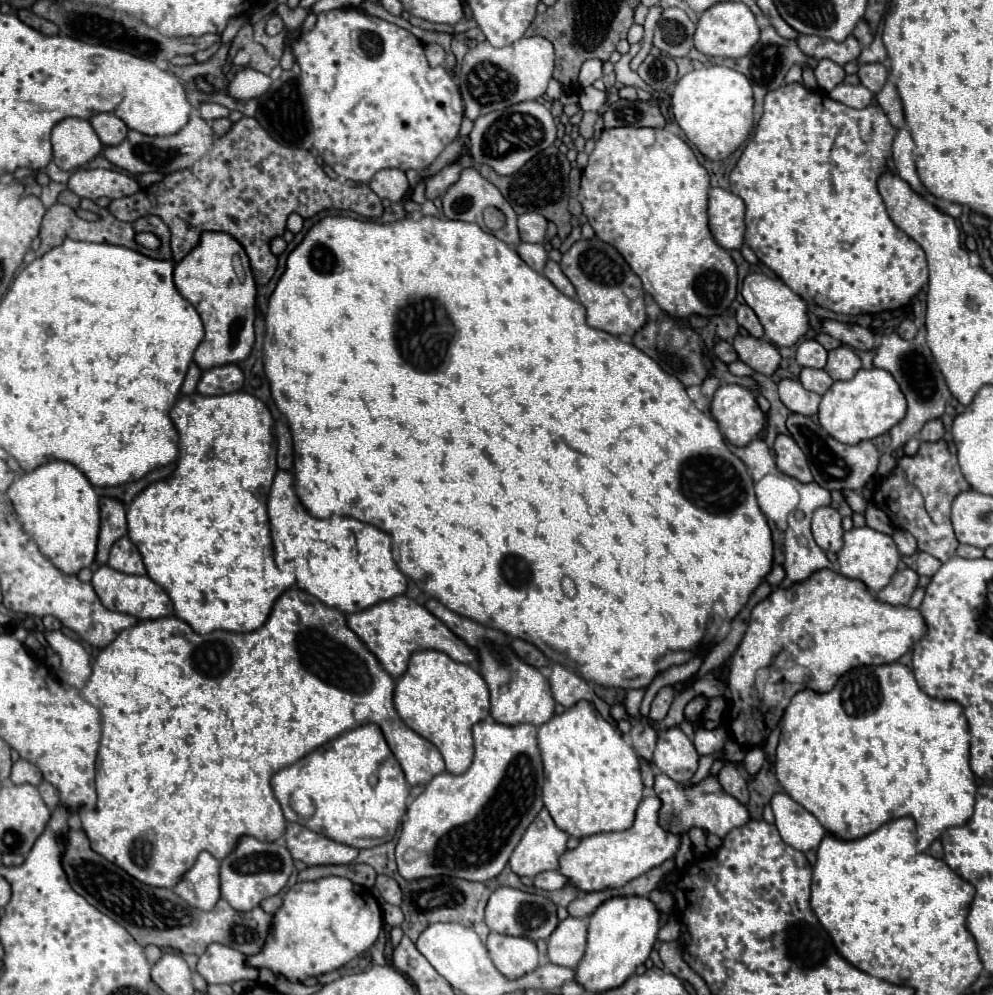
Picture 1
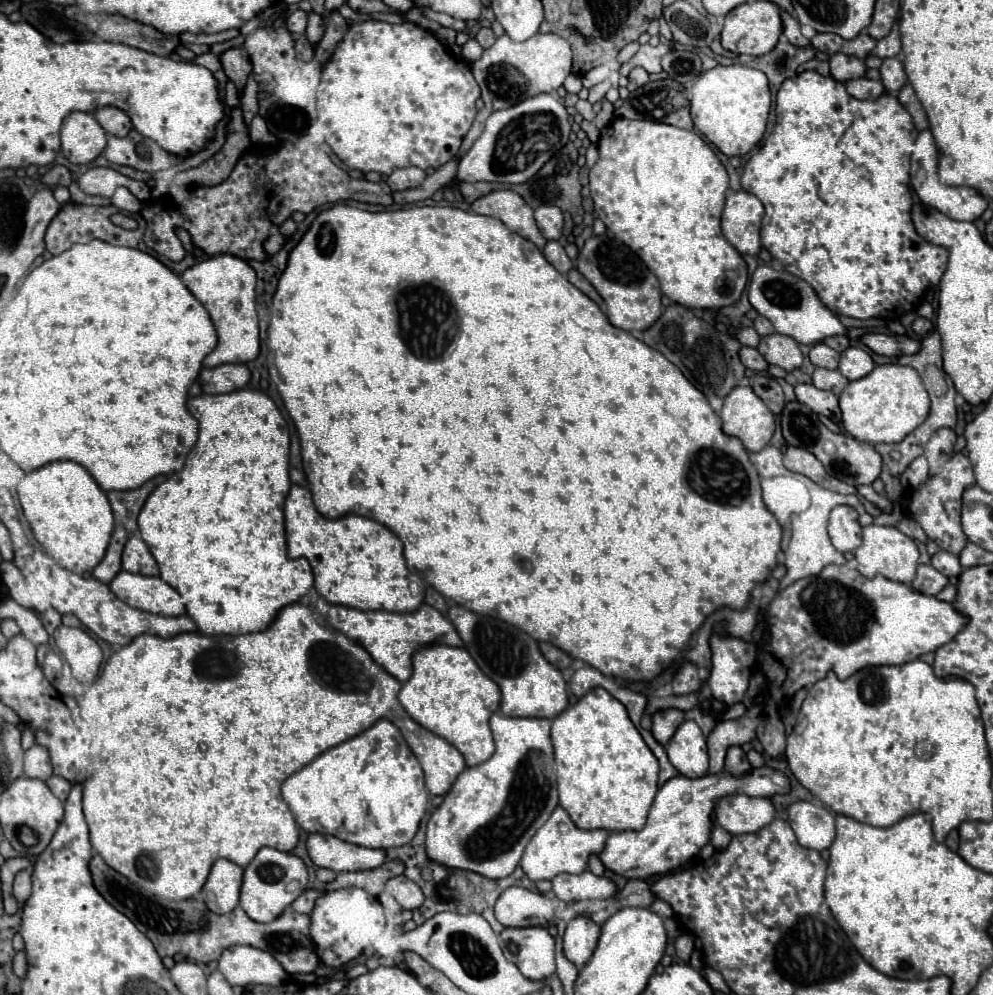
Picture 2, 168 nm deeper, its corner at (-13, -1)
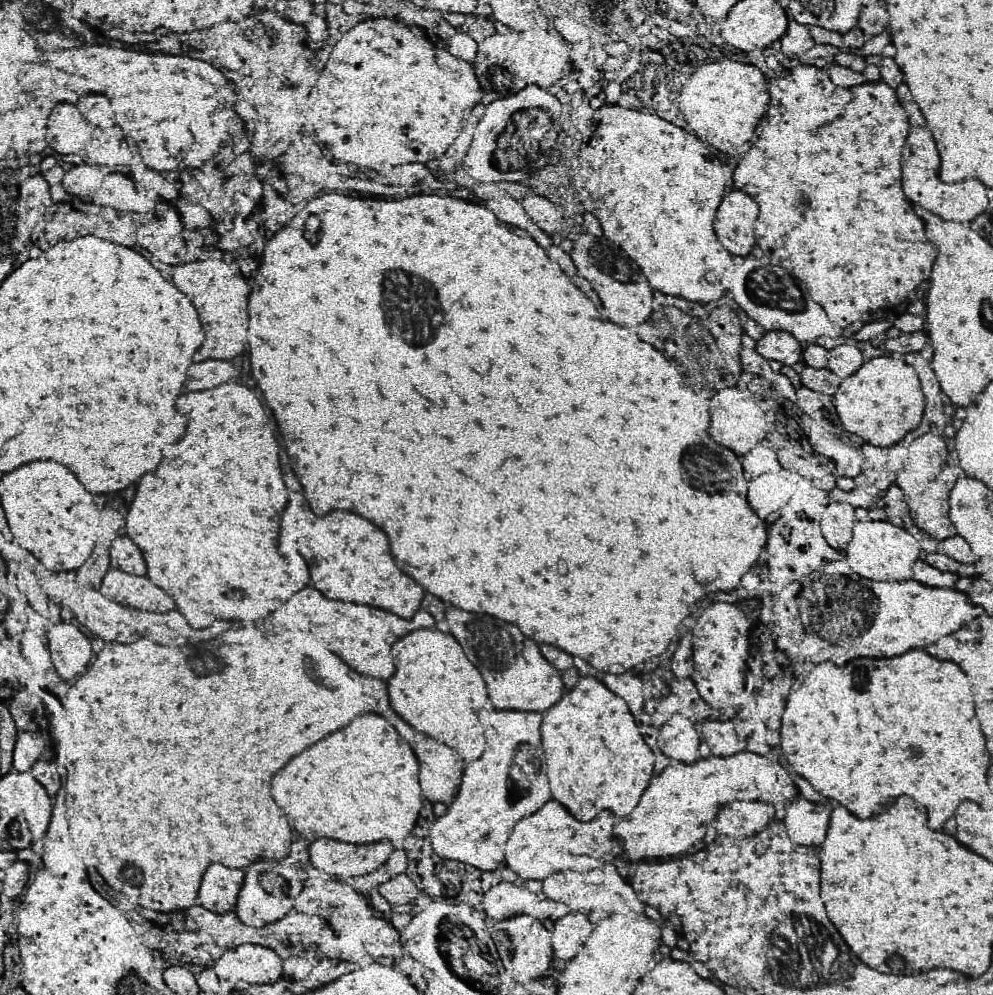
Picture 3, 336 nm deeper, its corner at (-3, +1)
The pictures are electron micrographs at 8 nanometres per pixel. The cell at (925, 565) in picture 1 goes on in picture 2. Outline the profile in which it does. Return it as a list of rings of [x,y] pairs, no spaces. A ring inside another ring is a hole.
[[[947,551],[935,553],[935,555],[931,557],[931,565],[933,565],[939,573],[943,573],[945,577],[957,577],[957,575],[961,573],[961,563],[959,563],[959,559],[957,559],[955,555],[947,553]]]

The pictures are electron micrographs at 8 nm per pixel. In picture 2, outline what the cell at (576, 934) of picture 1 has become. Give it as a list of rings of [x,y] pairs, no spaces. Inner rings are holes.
[[[585,915],[575,917],[573,921],[567,923],[567,929],[565,929],[565,935],[563,935],[565,957],[573,965],[583,967],[595,951],[599,935],[601,935],[601,927],[597,923],[593,923]]]

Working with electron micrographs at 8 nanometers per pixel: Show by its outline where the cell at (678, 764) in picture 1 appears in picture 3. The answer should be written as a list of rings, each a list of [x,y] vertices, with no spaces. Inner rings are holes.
[[[681,715],[671,717],[659,731],[659,751],[665,759],[675,763],[693,763],[697,759],[699,749],[699,733],[697,729]]]

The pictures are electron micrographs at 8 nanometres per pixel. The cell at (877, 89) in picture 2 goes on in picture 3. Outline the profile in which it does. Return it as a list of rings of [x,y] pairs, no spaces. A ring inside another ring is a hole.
[[[831,61],[827,65],[827,73],[829,73],[831,83],[837,85],[837,87],[843,87],[843,89],[851,89],[851,87],[857,87],[857,85],[863,85],[865,83],[865,75],[853,73],[853,71],[837,65],[835,61]]]

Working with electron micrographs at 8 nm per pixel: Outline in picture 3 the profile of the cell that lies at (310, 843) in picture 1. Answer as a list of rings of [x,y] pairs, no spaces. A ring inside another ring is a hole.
[[[315,839],[309,847],[311,865],[325,875],[335,877],[359,877],[377,869],[389,855],[391,843],[343,843],[331,839]]]

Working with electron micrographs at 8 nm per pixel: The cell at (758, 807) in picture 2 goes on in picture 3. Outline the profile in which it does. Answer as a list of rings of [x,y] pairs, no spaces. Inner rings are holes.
[[[735,801],[721,809],[715,821],[715,829],[719,835],[741,839],[757,835],[771,819],[775,819],[775,809],[771,805]]]

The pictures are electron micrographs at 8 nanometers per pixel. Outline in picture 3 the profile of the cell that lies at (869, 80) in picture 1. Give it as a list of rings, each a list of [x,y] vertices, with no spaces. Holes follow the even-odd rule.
[[[881,59],[879,69],[881,69],[883,81],[885,81],[891,89],[897,89],[897,87],[903,83],[903,75],[901,75],[901,71],[899,71],[899,67],[897,67],[897,63],[895,63],[893,59]]]

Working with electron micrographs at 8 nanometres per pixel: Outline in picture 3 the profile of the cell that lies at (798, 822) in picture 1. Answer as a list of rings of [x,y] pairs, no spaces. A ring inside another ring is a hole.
[[[797,799],[787,807],[787,831],[793,843],[805,845],[809,849],[815,849],[823,843],[829,817],[831,817],[831,805],[829,803],[809,803],[803,799]]]

